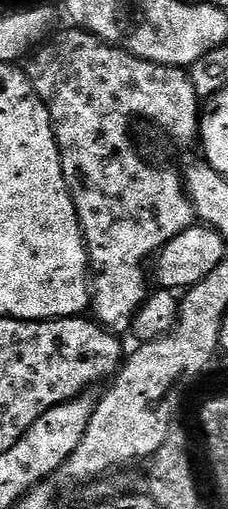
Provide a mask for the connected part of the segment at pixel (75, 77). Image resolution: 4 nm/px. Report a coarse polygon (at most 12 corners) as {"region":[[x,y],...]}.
{"region":[[88,30],[28,59],[89,249],[92,317],[132,331],[141,265],[195,222],[136,118],[194,145],[182,67]]}

